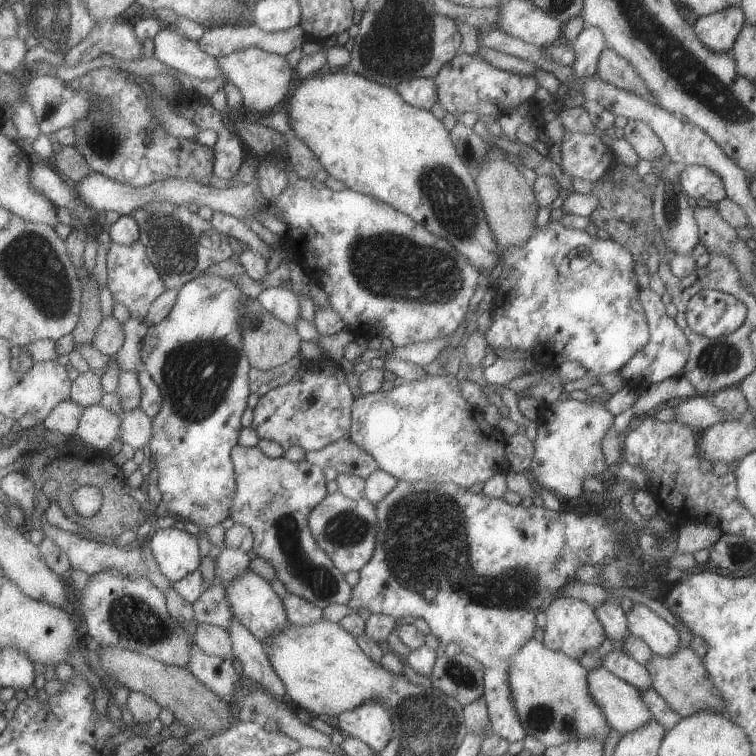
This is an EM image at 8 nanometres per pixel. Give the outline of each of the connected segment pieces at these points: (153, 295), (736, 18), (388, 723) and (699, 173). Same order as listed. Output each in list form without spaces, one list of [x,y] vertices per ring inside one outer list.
[[[141,240],[132,245],[112,242],[108,254],[108,275],[107,286],[113,293],[113,300],[123,304],[131,316],[138,319],[145,319],[151,310],[151,304],[167,290],[163,277],[149,258]]]
[[[729,7],[699,17],[692,29],[697,40],[711,52],[730,54],[743,25],[743,11],[739,7]]]
[[[369,699],[353,710],[338,716],[339,729],[347,732],[349,737],[361,739],[378,753],[385,748],[394,733],[391,714],[385,703]]]
[[[684,165],[678,185],[686,196],[696,200],[705,199],[712,205],[726,197],[721,178],[709,167],[703,165]]]

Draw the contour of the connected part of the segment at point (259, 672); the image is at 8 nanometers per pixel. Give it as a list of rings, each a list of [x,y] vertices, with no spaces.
[[[234,618],[228,631],[234,644],[234,654],[243,663],[244,677],[275,696],[289,696],[286,684],[267,656],[264,644],[251,630]]]

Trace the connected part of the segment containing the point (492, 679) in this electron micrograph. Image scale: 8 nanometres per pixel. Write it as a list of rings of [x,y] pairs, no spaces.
[[[397,481],[397,484],[375,506],[378,528],[373,558],[360,570],[361,578],[359,584],[353,587],[352,599],[347,604],[348,608],[353,611],[367,608],[371,613],[387,615],[394,619],[403,618],[403,616],[411,616],[415,619],[423,618],[430,628],[430,633],[442,646],[454,642],[460,647],[463,654],[478,660],[483,665],[484,691],[482,697],[486,702],[491,732],[504,738],[509,744],[522,741],[526,732],[514,709],[508,683],[510,658],[532,638],[536,626],[535,613],[546,610],[552,600],[557,598],[557,590],[565,585],[579,586],[579,581],[576,580],[576,570],[581,565],[606,565],[613,562],[613,559],[617,559],[621,544],[619,536],[608,525],[606,526],[605,518],[599,510],[591,514],[589,512],[581,514],[581,512],[573,513],[565,510],[550,511],[543,506],[536,507],[535,505],[525,508],[521,503],[511,505],[503,498],[491,498],[481,491],[476,494],[471,493],[467,488],[457,486],[455,483]]]

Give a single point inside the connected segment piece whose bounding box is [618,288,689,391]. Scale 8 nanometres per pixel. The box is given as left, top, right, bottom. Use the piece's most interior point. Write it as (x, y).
(667, 350)

